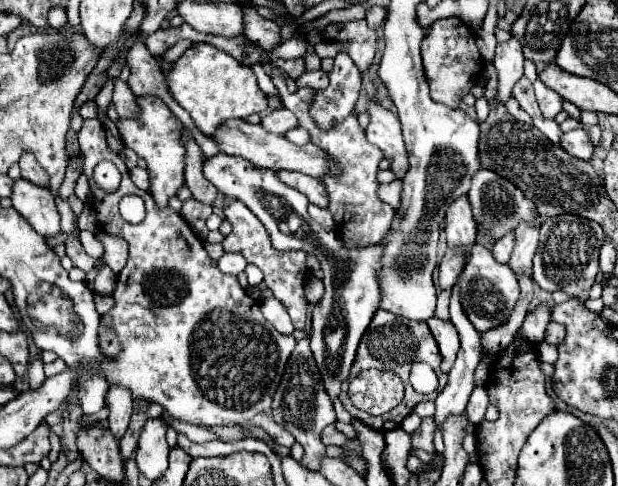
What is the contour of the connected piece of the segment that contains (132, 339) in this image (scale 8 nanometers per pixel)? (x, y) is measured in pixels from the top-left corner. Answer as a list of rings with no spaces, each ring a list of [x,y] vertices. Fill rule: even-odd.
[[[83,123],[79,131],[81,155],[85,157],[83,173],[91,181],[91,189],[95,195],[95,211],[103,231],[111,235],[119,235],[129,243],[129,261],[125,269],[119,273],[117,289],[113,293],[117,305],[101,317],[103,323],[111,323],[119,331],[119,339],[123,339],[123,355],[119,359],[101,359],[101,373],[109,383],[119,383],[137,399],[149,399],[165,407],[175,419],[193,423],[199,427],[261,427],[275,443],[291,447],[295,439],[273,421],[271,399],[281,381],[285,363],[295,347],[293,335],[281,335],[275,331],[271,323],[265,321],[259,311],[259,303],[245,293],[239,285],[237,277],[225,275],[219,271],[217,263],[203,249],[203,241],[191,231],[185,219],[173,211],[171,207],[157,209],[155,199],[149,191],[141,191],[129,177],[129,171],[123,159],[117,153],[111,153],[105,141],[103,123]],[[109,159],[121,173],[121,185],[115,193],[107,193],[97,187],[93,179],[93,169],[99,161]],[[125,195],[139,195],[147,205],[147,217],[139,225],[131,225],[119,215],[119,199]]]

